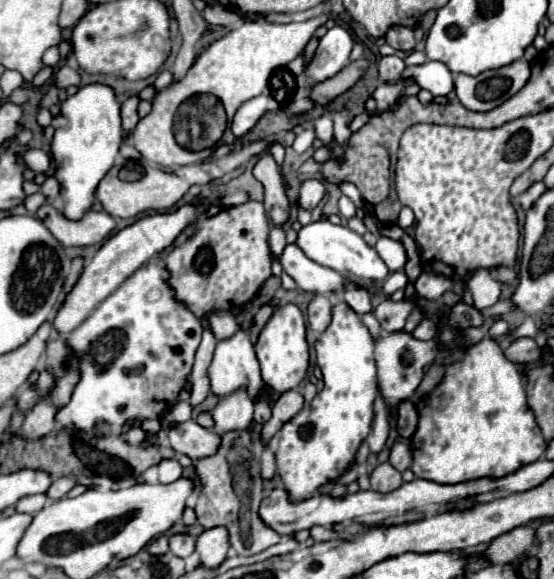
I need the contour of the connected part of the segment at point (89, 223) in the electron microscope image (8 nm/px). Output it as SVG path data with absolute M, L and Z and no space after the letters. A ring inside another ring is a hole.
M44 203L36 213L42 223L56 235L64 247L94 245L104 241L116 227L116 221L106 211L88 211L80 221L66 219L58 209Z

